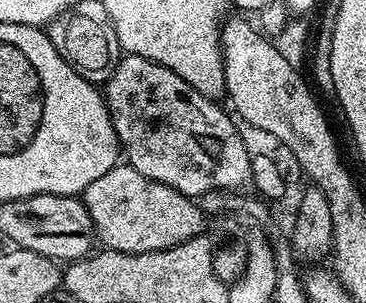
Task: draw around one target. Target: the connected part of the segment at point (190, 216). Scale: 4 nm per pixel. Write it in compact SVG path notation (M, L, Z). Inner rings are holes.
M129 163L113 165L106 174L100 175L100 179L88 183L88 187L80 194L80 200L86 204L86 210L94 224L95 238L112 251L121 253L164 251L184 243L190 237L195 237L204 229L202 213L198 210L199 202L195 198L186 197L164 183L156 183L156 179L148 179L148 175L140 175L140 171L136 171Z

